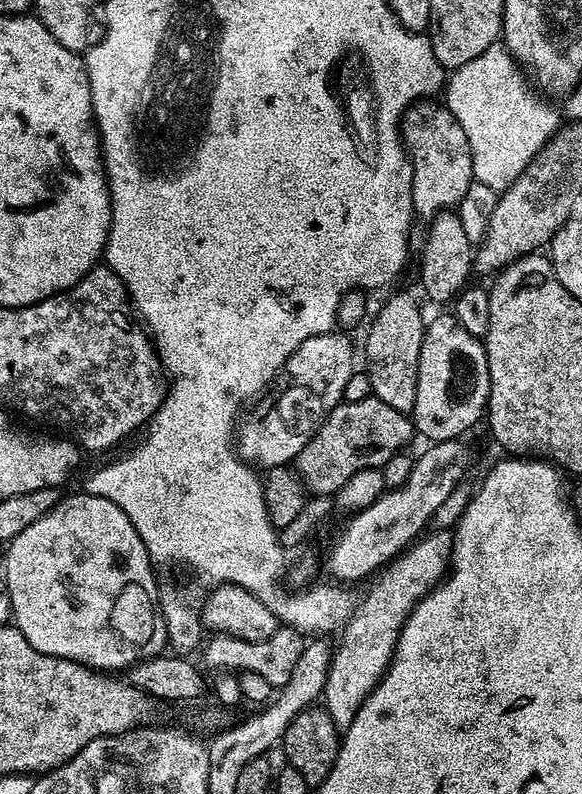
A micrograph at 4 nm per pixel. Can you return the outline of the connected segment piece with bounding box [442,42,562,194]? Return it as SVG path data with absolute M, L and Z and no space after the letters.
M500 42L482 50L478 58L466 62L466 66L455 69L447 77L442 100L450 110L450 114L458 118L458 126L462 126L466 142L470 142L472 175L475 183L490 186L490 190L498 194L505 192L530 166L533 158L548 145L549 140L560 131L562 119L560 120L559 110L543 99L547 100L533 87L524 69L516 63L516 59Z

